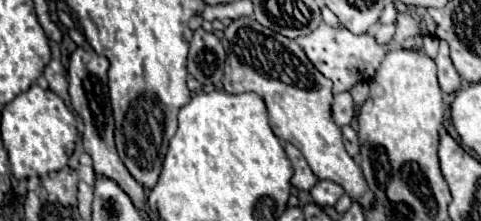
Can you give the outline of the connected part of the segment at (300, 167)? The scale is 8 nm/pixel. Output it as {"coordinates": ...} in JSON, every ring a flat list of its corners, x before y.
{"coordinates":[[285,142,285,144,283,144,283,148,285,148,287,158,289,158,289,160,291,160,291,164,293,164,291,184,293,184,295,188,299,188,299,190,311,190,311,188,317,184,317,176,311,172,311,168,309,168,307,160,303,158,303,154,301,154,293,144]]}

